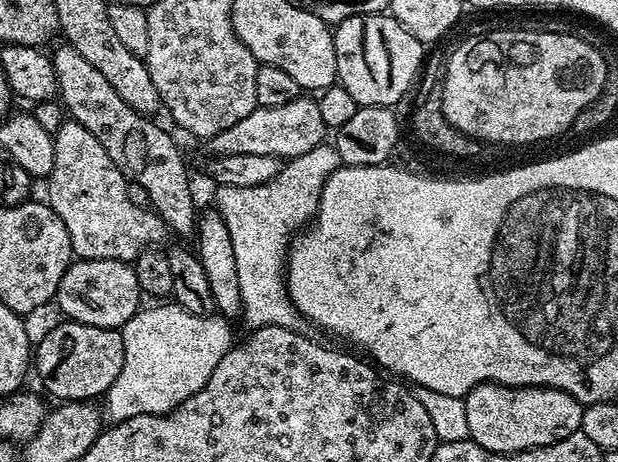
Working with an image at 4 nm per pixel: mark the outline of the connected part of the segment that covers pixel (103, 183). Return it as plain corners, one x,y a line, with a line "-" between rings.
66,119
63,126
53,133
55,146
55,166
47,178
49,197
47,203
53,213
67,226
74,253
82,260
124,260
132,262
147,247
160,245
161,239
167,236
165,223
156,212
149,208
137,208
127,198
127,178
111,162
107,150
99,146
99,138
91,134
79,121

